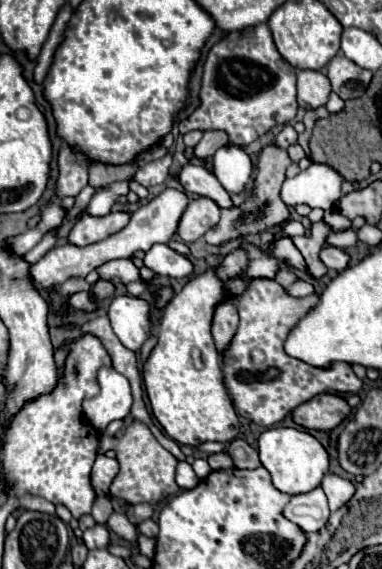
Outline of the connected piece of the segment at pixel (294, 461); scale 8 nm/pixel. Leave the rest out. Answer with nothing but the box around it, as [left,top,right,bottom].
[259,428,329,496]

